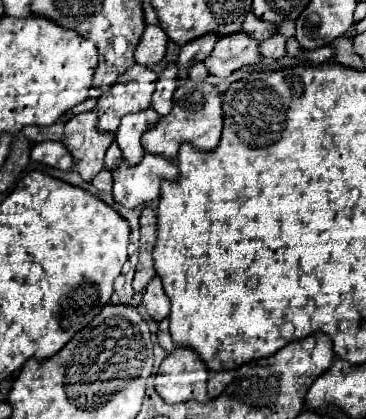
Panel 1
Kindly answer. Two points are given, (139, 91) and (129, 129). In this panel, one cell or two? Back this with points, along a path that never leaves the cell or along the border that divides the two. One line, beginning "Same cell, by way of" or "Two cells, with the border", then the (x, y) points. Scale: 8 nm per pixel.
Two cells, with the border (115, 133), (116, 130), (118, 130), (121, 119), (124, 116), (127, 116), (128, 114), (143, 112), (144, 110), (147, 110), (151, 107)

